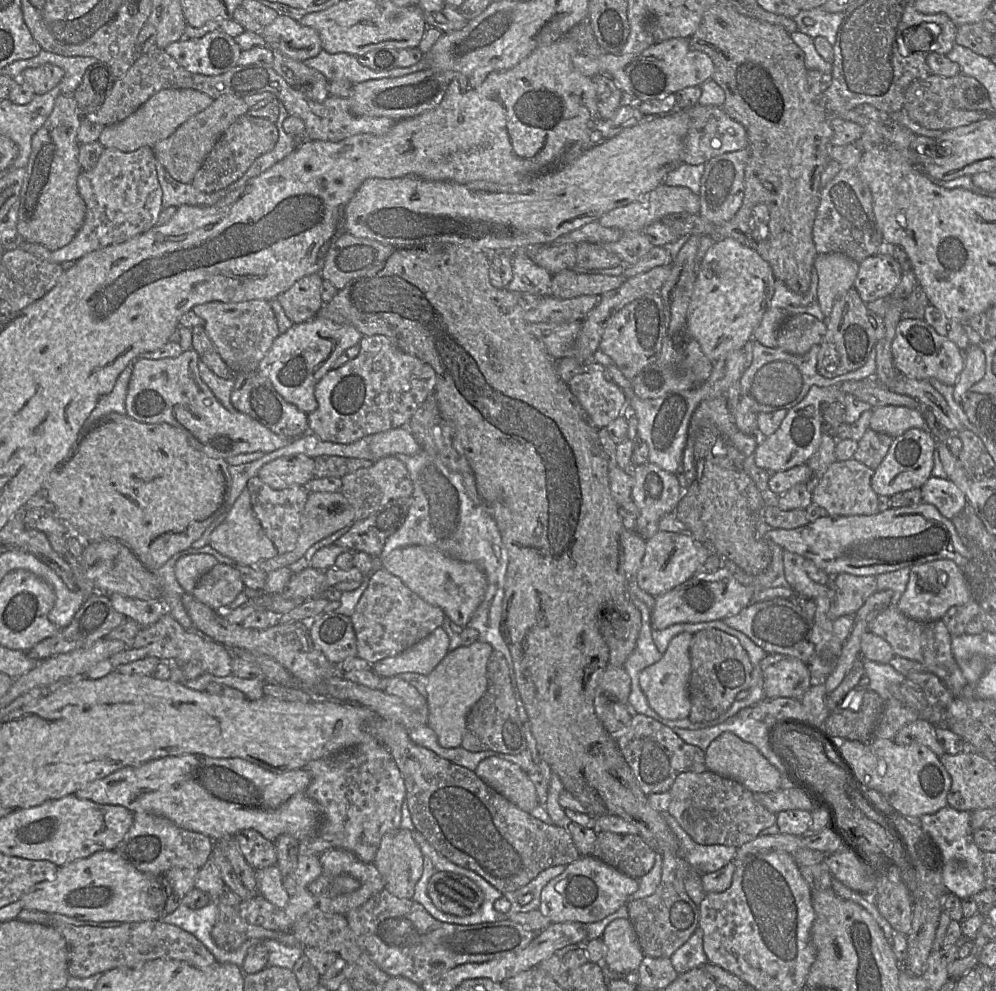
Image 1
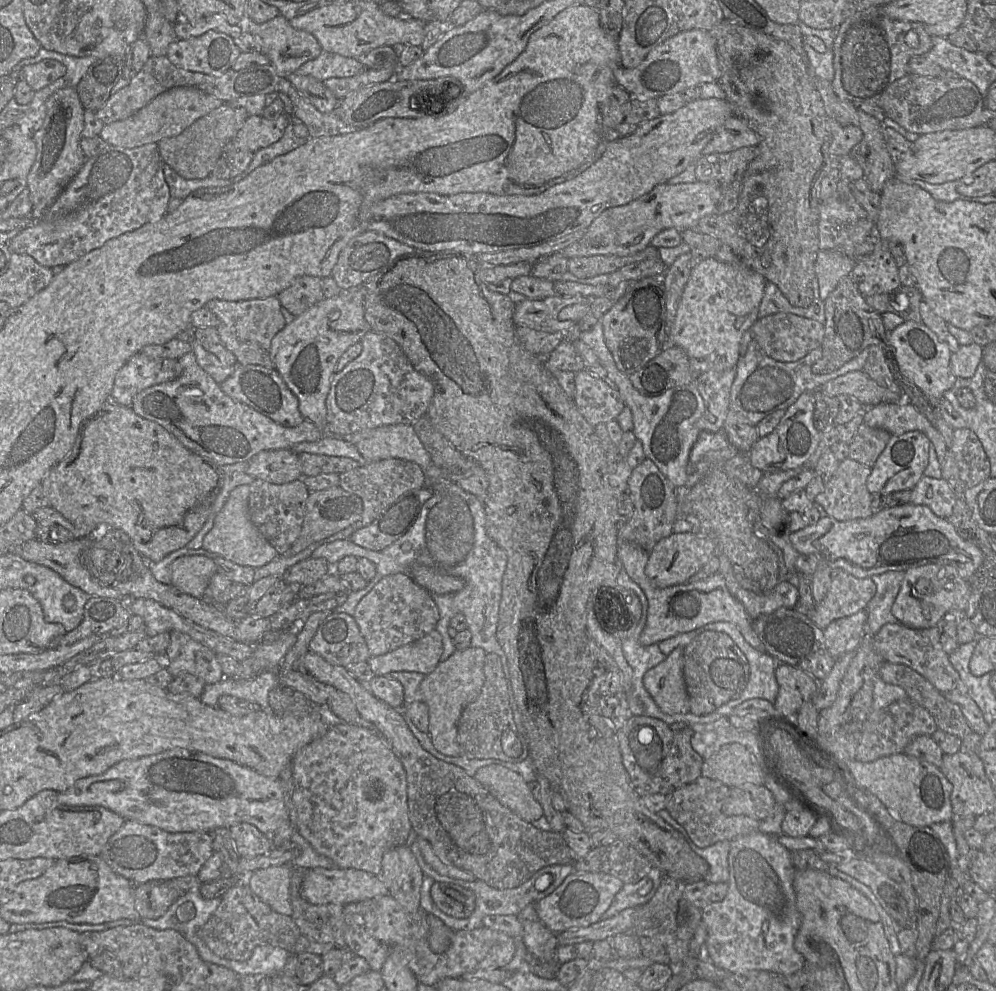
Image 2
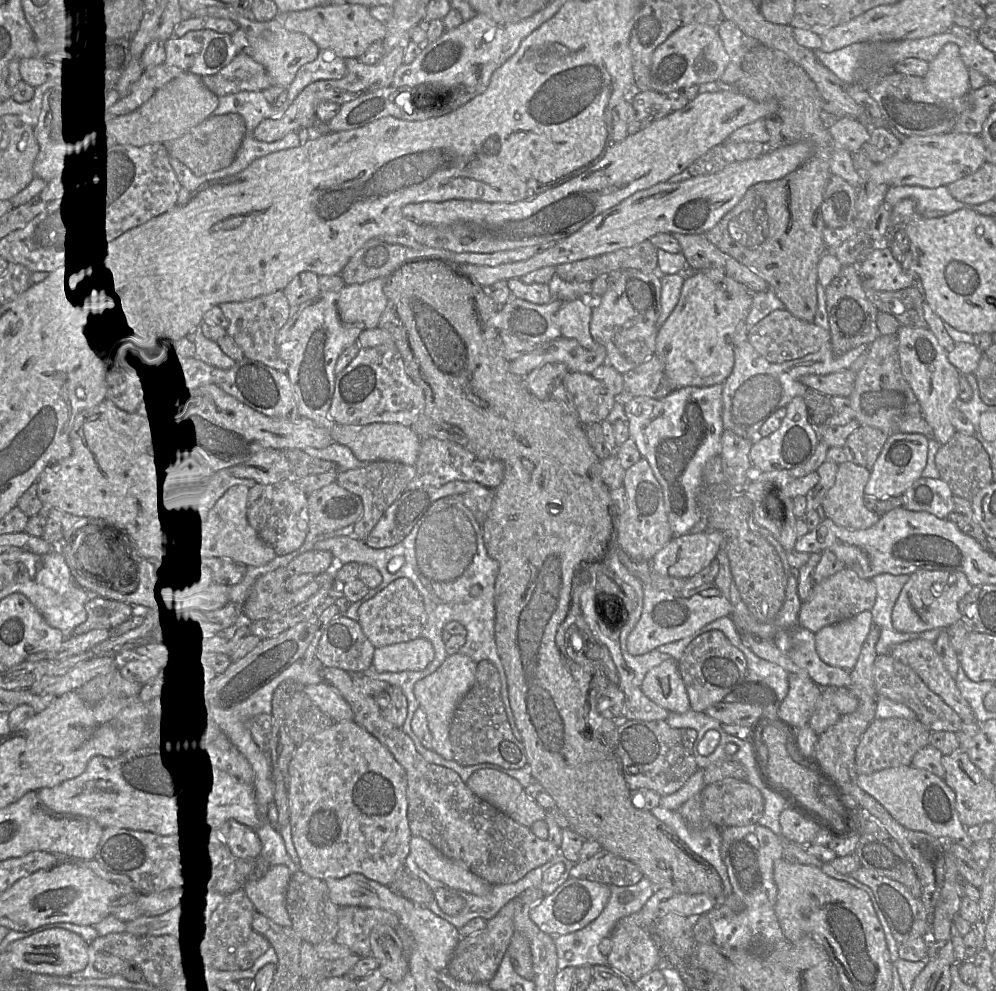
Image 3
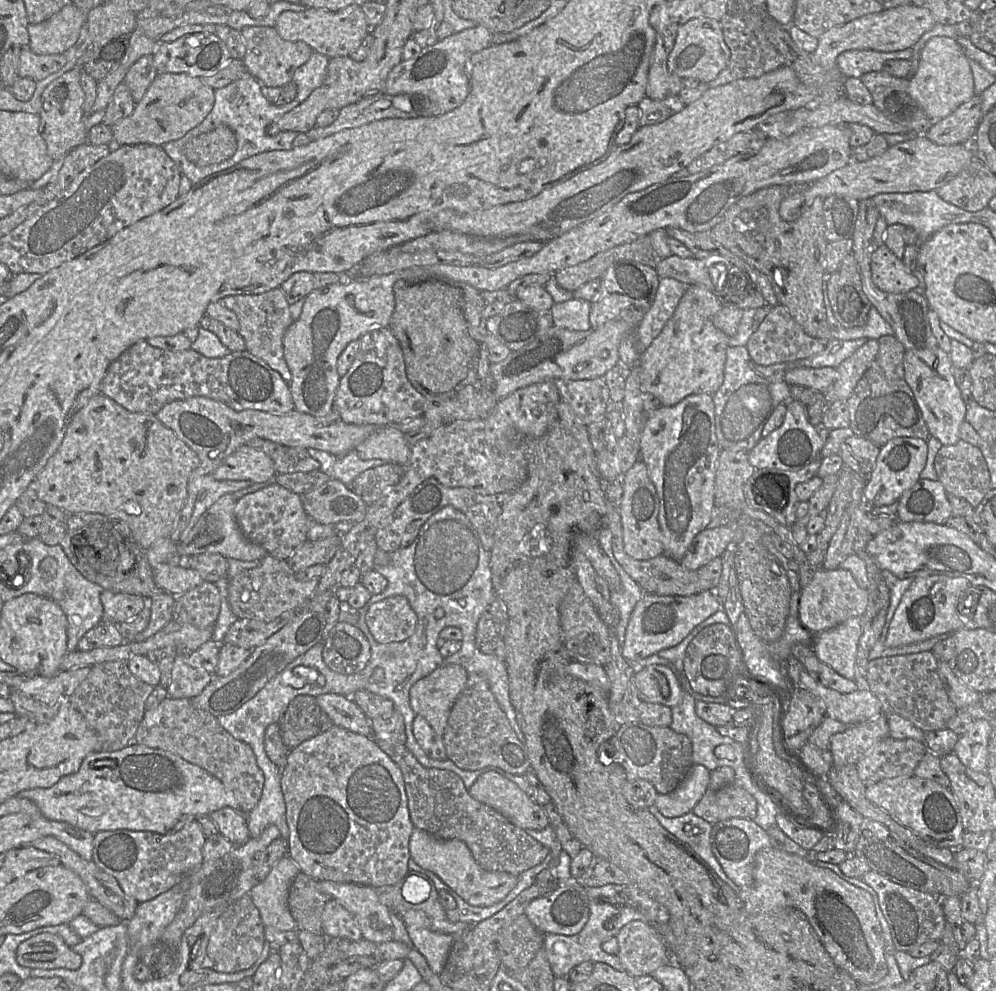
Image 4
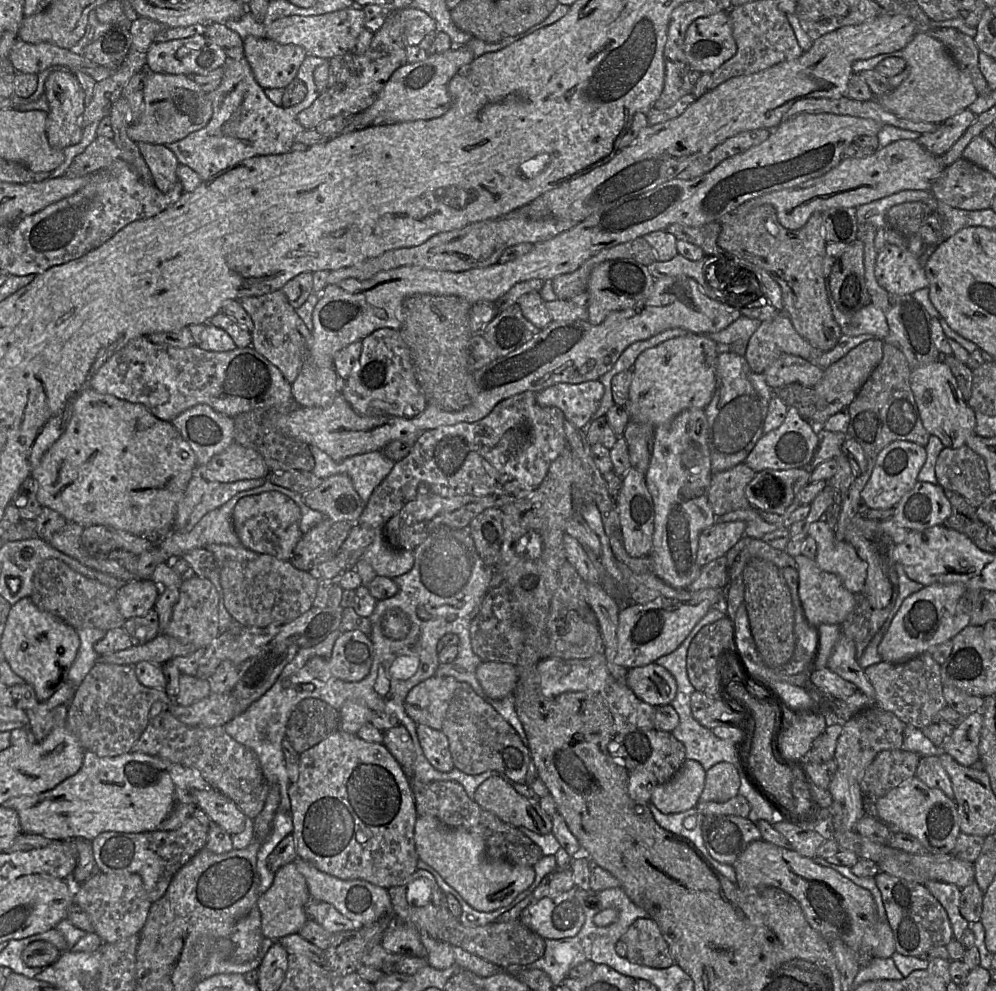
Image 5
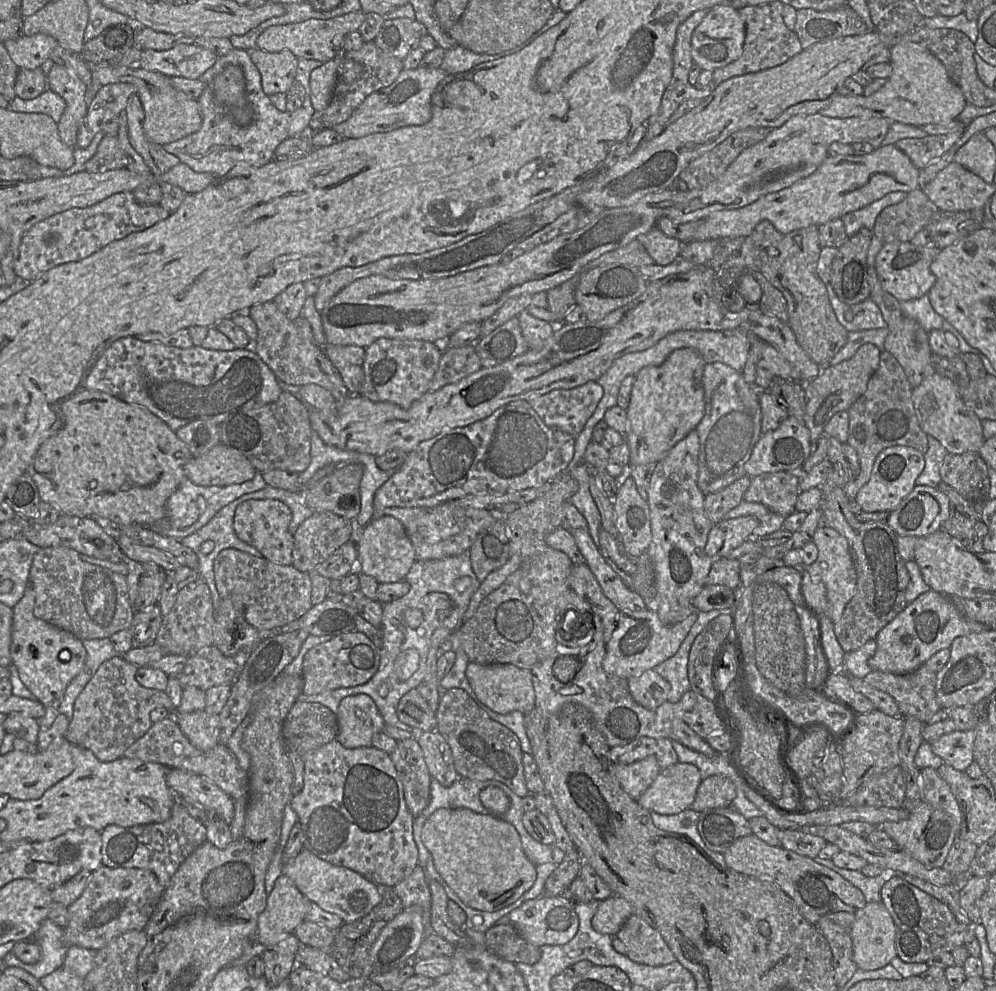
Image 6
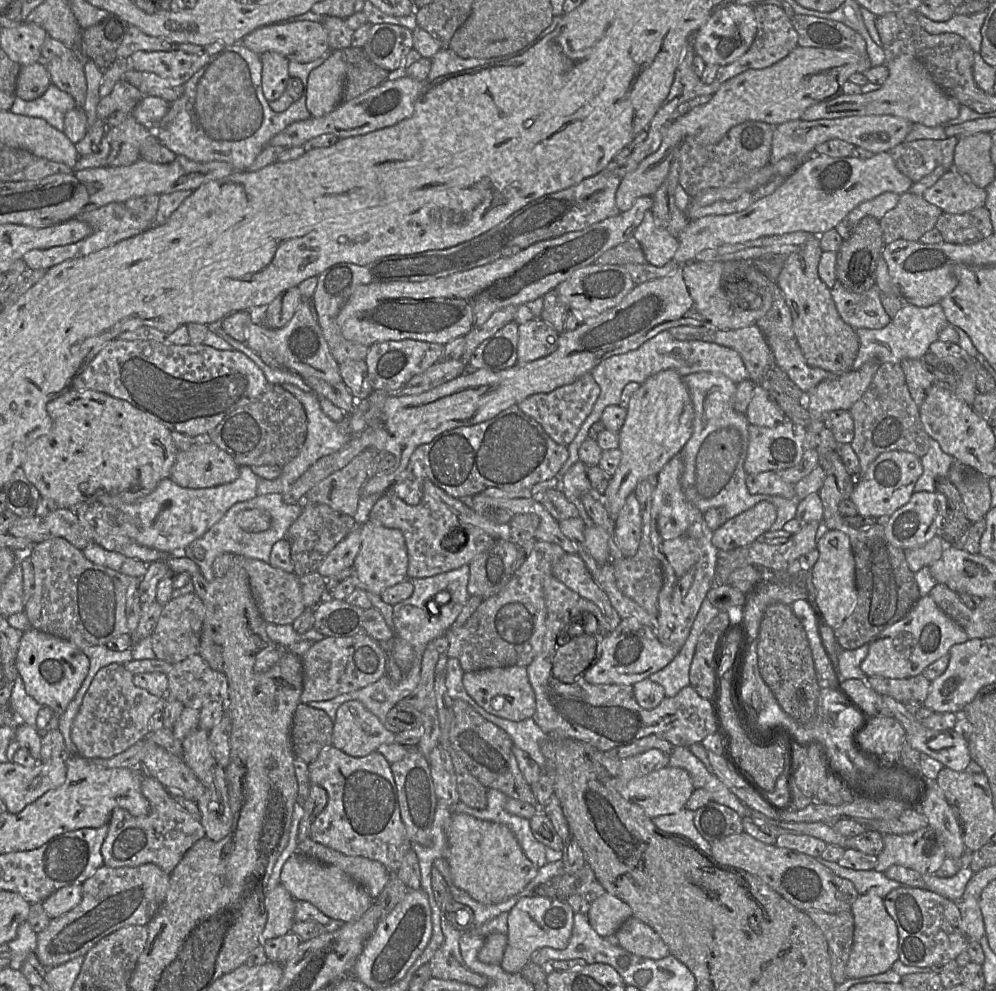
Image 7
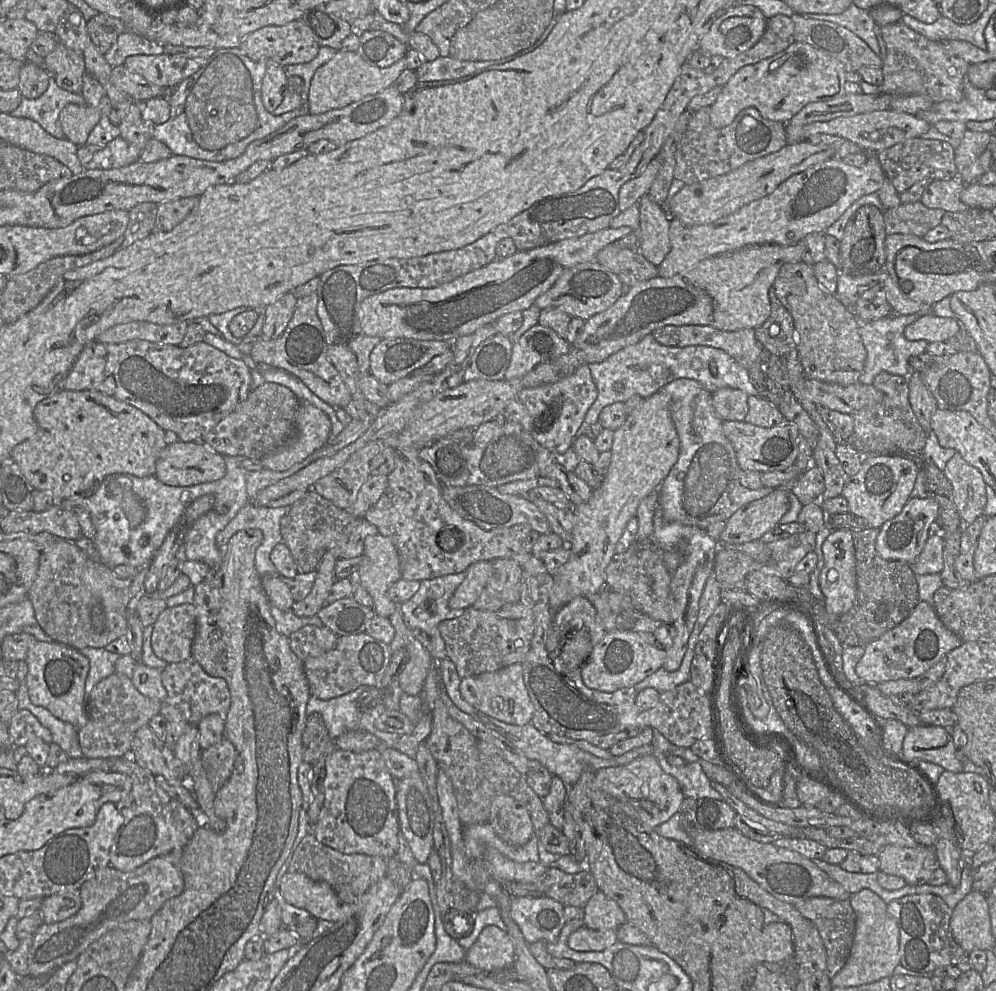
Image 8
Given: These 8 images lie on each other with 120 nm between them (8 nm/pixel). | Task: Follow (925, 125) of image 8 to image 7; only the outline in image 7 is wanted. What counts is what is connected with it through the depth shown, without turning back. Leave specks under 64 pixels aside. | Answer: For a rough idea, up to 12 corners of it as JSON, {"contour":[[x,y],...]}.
{"contour":[[893,115],[801,118],[775,127],[769,162],[846,141],[873,154],[905,141]]}

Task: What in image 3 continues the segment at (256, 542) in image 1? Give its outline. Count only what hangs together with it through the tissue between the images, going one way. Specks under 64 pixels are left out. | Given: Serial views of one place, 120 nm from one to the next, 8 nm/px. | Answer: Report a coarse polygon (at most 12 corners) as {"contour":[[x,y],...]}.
{"contour":[[246,486],[216,500],[197,557],[262,566],[277,556],[248,522]]}

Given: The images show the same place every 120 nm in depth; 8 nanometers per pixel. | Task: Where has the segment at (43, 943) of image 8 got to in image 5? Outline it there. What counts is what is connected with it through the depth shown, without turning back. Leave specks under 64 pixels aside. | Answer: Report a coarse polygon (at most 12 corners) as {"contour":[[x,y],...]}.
{"contour":[[96,871],[74,888],[104,944],[139,934],[152,902],[140,875]]}

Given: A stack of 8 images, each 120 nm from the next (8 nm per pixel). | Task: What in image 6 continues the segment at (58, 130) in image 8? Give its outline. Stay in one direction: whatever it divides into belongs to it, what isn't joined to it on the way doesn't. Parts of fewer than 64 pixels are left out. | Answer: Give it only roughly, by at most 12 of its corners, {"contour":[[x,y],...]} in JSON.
{"contour":[[50,89],[32,100],[16,96],[8,109],[59,122],[65,100]]}

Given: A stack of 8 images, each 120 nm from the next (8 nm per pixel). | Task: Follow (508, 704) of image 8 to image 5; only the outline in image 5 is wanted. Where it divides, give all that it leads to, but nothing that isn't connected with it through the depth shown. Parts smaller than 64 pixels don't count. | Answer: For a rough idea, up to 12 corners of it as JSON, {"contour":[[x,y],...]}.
{"contour":[[481,662],[476,677],[488,698],[514,693],[509,663]]}

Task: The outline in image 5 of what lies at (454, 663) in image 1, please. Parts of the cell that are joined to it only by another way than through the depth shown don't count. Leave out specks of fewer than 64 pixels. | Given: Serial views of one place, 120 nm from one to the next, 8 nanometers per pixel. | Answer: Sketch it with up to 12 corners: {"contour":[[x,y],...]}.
{"contour":[[437,675],[405,698],[416,724],[441,730],[459,684]]}

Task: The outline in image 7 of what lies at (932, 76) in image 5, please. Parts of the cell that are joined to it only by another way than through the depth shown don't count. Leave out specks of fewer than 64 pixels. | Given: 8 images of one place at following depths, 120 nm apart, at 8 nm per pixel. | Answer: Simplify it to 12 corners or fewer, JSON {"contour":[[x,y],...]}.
{"contour":[[911,54],[867,93],[814,104],[801,119],[893,115],[928,127],[960,103]]}

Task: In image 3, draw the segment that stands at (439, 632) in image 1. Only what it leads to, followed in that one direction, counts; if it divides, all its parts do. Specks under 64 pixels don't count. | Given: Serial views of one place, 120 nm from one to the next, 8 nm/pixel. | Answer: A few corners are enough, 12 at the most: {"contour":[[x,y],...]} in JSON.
{"contour":[[423,637],[375,648],[379,673],[421,671],[434,659]]}

